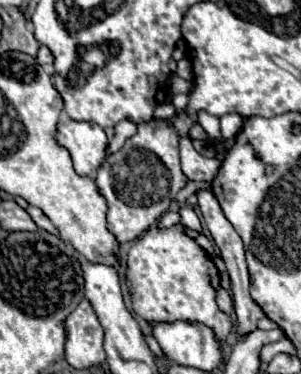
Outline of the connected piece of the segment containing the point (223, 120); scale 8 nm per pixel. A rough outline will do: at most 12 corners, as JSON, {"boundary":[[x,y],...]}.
{"boundary":[[238,113],[220,117],[220,131],[224,139],[236,135],[244,123]]}

